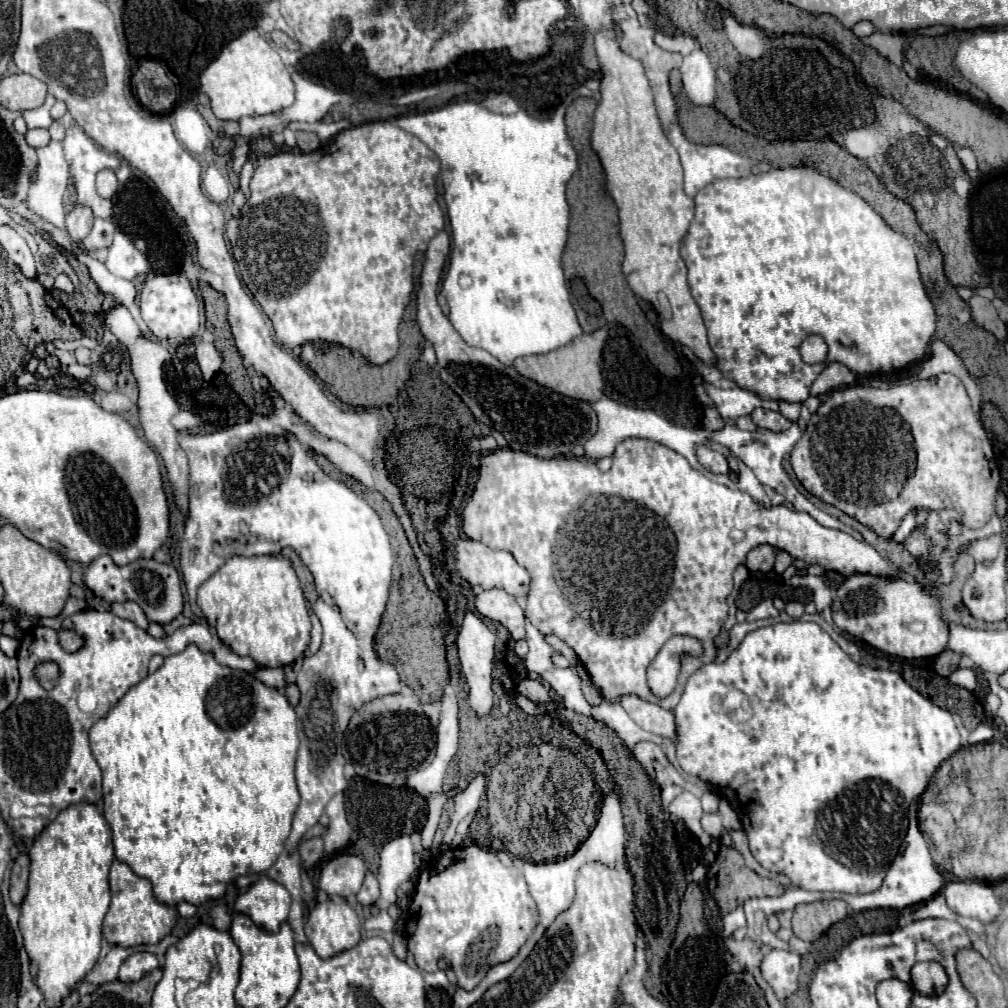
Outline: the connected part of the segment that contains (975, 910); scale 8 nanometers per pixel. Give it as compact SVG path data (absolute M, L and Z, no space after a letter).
M978 880L966 882L950 882L942 890L948 908L952 908L960 916L976 918L984 924L992 922L1000 914L1000 904L992 892L992 888Z

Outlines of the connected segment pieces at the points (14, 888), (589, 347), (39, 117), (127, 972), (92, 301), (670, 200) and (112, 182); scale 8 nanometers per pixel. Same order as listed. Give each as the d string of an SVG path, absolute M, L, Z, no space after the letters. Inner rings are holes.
M20 854L16 858L16 862L14 862L14 868L12 868L12 876L10 876L10 900L16 906L20 906L24 896L26 896L28 866L30 866L30 858L26 854Z
M600 328L592 334L582 334L576 340L572 340L572 344L566 344L564 348L556 348L556 352L548 352L540 356L522 356L520 360L514 360L514 368L522 376L536 380L540 386L546 386L562 396L578 398L584 402L596 402L604 392L600 360L602 360L602 346L606 342L606 336L608 336L606 328Z
M46 96L46 102L44 102L40 108L22 112L22 116L24 116L24 120L26 120L28 128L50 128L50 124L52 124L50 108L52 108L52 104L54 104L54 102L56 102L56 100L54 100L52 96Z
M134 952L134 954L130 954L124 962L122 962L122 966L120 966L120 974L118 974L118 980L122 980L122 982L136 982L136 980L140 980L146 972L150 972L150 970L154 970L154 968L158 968L160 964L158 964L158 958L154 956L154 954L150 954L150 952Z
M62 250L62 254L68 258L68 262L72 264L72 268L76 270L78 278L80 278L80 288L76 290L74 294L74 300L76 300L76 306L80 312L100 312L102 308L102 300L104 300L104 294L98 290L98 286L94 284L94 280L90 278L86 266L82 266L78 260L74 260L74 256L68 256L66 250Z
M598 32L594 42L602 64L602 98L594 114L592 148L602 160L606 188L618 206L624 242L622 272L632 292L656 308L662 332L670 340L688 346L706 366L716 366L700 308L688 290L686 264L680 256L682 240L694 218L694 200L684 194L678 152L660 126L644 68L620 50L616 38L618 32Z
M102 170L96 178L96 188L98 188L98 194L104 196L104 198L112 198L118 190L118 180L114 176L112 170Z

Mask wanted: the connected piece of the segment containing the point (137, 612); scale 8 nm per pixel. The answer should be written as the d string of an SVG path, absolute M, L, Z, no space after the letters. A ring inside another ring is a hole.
M126 600L126 602L114 602L114 604L110 604L110 612L116 614L116 616L120 616L120 618L132 620L138 628L144 628L144 630L148 628L148 620L146 620L144 612L140 610L140 606L136 602L130 602L130 600Z

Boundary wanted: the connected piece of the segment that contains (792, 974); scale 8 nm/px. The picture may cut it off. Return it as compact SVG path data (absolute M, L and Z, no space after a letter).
M770 950L762 964L762 978L772 986L778 1000L786 1002L786 998L796 992L796 980L800 970L800 956L792 950Z

